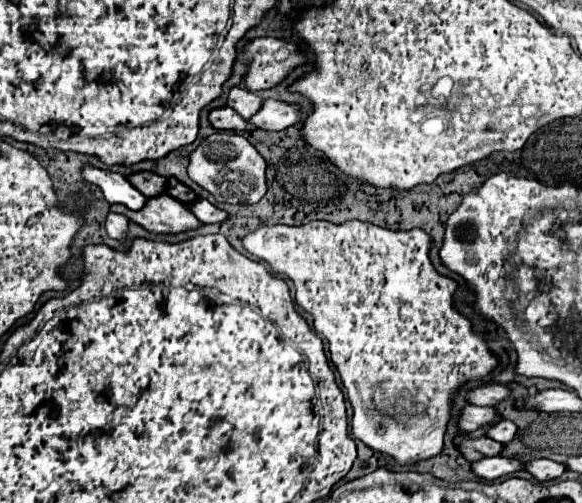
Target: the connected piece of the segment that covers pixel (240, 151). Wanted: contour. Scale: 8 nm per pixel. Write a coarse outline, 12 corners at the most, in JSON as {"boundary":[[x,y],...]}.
{"boundary":[[237,132],[207,136],[189,178],[217,202],[255,204],[265,160]]}

